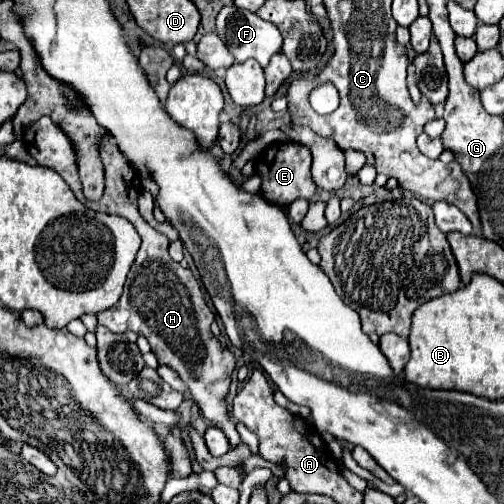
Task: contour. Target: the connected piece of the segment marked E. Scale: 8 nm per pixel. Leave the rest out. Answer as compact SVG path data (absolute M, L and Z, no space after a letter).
M286 142L286 144L272 144L256 158L256 172L262 176L260 196L276 206L288 206L298 198L312 200L316 194L314 182L308 178L308 166L312 162L310 148L300 142Z

